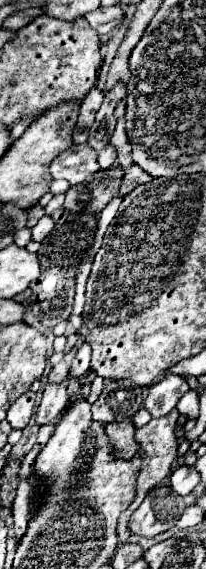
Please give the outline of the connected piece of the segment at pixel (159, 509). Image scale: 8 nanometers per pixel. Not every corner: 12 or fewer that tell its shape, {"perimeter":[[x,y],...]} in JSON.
{"perimeter":[[156,487],[132,514],[132,534],[152,538],[176,526],[188,502]]}

